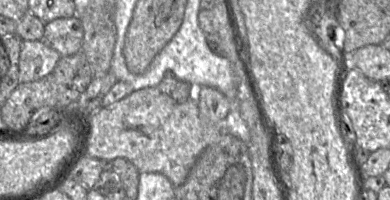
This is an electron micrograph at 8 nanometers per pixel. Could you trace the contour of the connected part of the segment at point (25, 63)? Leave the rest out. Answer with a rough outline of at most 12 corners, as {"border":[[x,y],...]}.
{"border":[[43,40],[23,41],[18,82],[50,75],[61,55]]}

